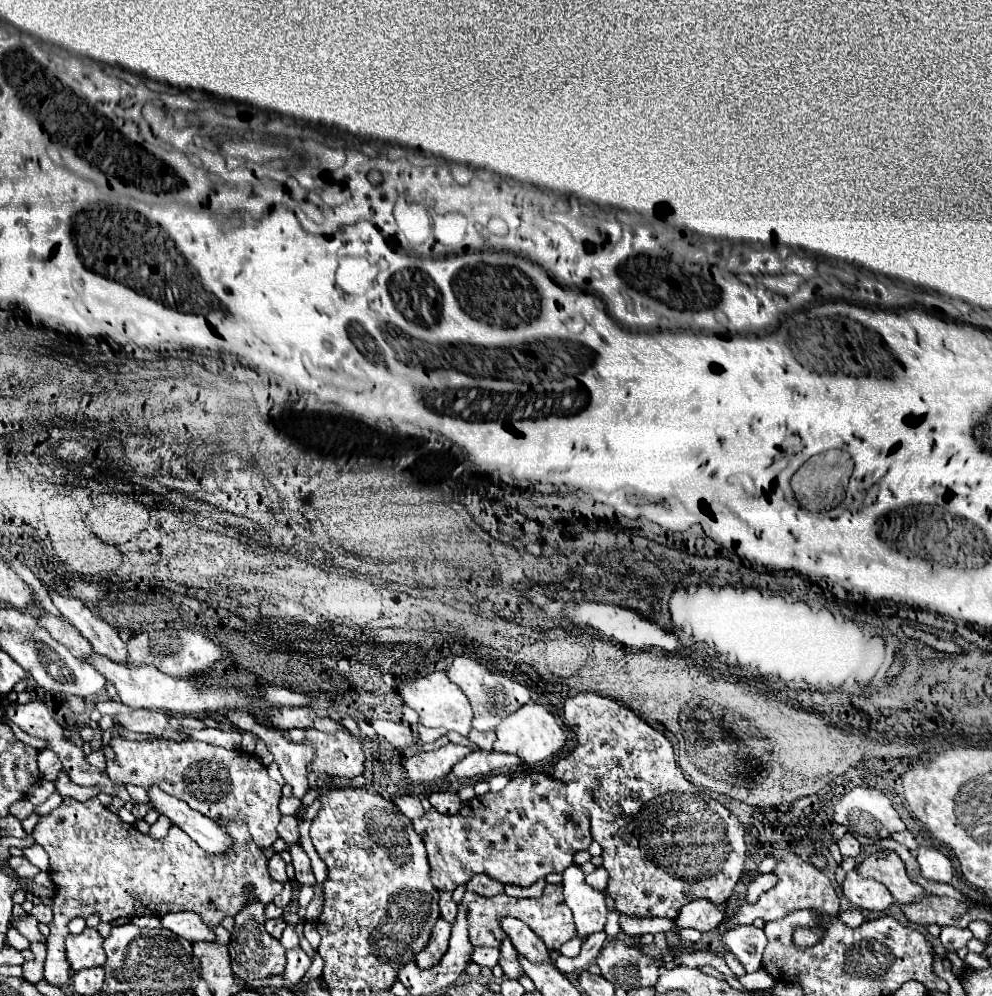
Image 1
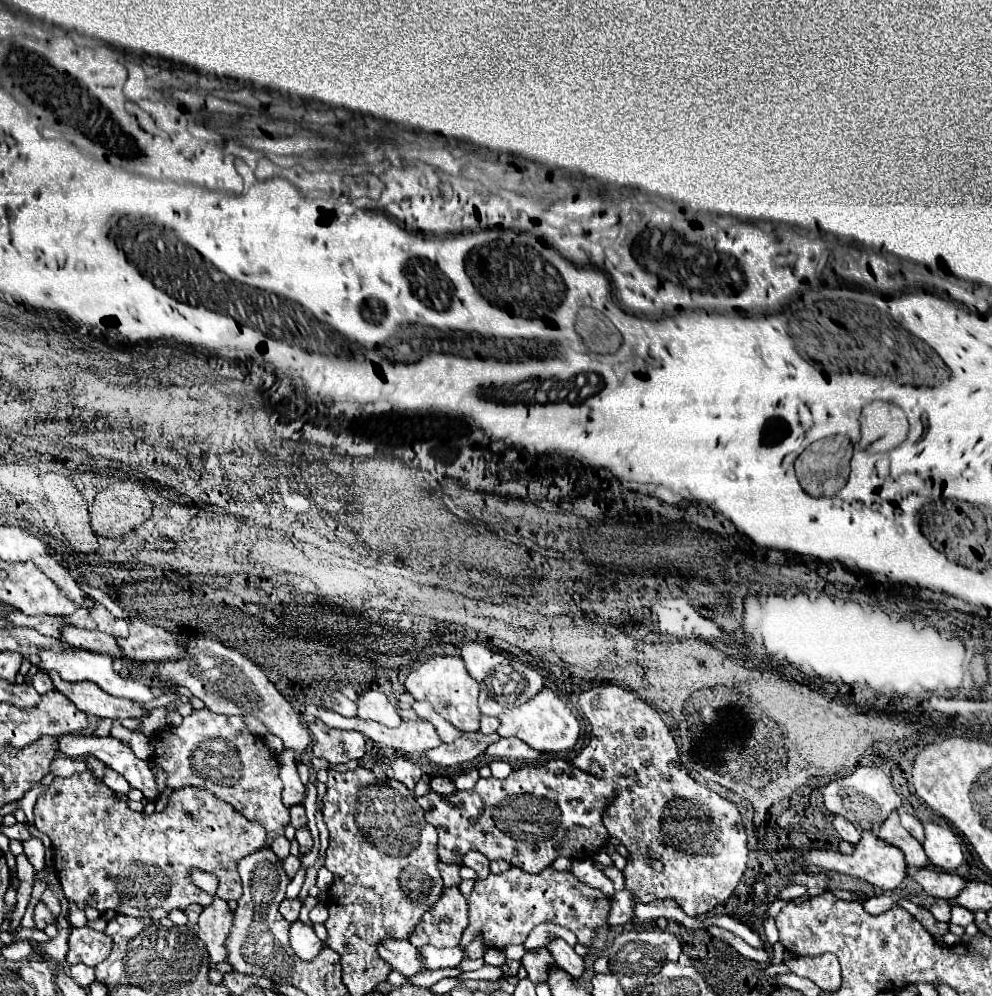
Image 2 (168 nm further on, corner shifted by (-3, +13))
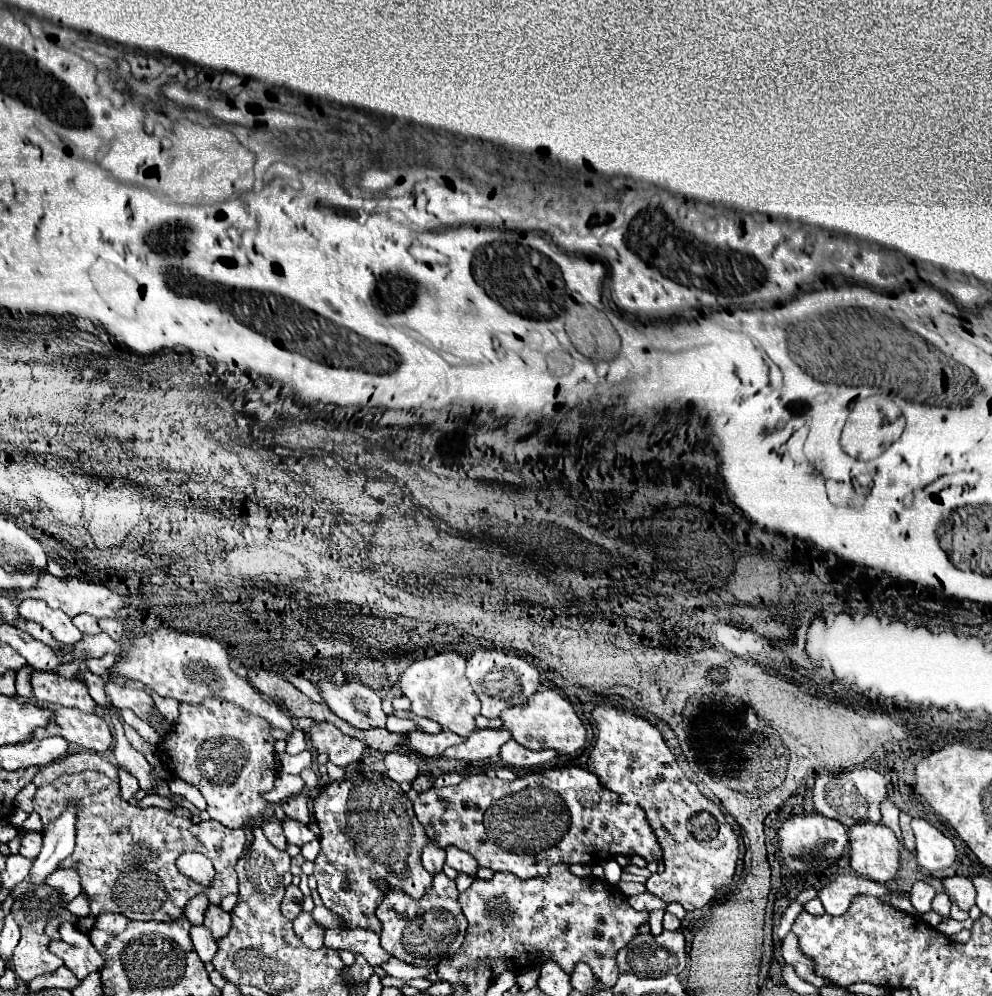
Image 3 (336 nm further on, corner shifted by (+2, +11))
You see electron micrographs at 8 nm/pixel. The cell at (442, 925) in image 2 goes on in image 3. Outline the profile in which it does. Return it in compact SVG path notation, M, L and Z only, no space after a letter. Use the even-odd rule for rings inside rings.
M443 872L435 874L431 888L427 888L419 900L413 900L403 890L391 888L385 880L375 882L381 892L385 892L375 914L383 924L381 948L385 948L387 954L411 966L435 968L461 948L467 936L467 920L459 906L459 890L455 888L455 880L447 878Z

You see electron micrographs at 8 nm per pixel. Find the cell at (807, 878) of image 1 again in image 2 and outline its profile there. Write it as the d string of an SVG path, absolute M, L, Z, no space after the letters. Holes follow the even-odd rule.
M800 872L800 874L792 874L790 876L788 886L790 884L802 884L802 886L806 886L808 888L808 894L822 894L830 886L830 876L826 872L820 872L820 874Z

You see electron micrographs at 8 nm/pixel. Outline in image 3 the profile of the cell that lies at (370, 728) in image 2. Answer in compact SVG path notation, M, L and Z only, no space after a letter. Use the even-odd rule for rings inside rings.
M413 730L407 734L407 746L425 756L425 758L437 758L443 754L443 750L447 750L449 746L455 746L455 744L461 744L463 738L449 732L449 730L441 730L439 734L427 734L423 730Z

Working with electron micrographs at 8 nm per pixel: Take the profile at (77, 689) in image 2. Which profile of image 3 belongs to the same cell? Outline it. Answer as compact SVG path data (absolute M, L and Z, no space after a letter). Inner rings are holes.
M35 670L31 676L31 686L33 686L35 700L39 700L39 702L77 708L85 714L95 712L95 702L87 694L87 686L75 678L69 680L59 674Z

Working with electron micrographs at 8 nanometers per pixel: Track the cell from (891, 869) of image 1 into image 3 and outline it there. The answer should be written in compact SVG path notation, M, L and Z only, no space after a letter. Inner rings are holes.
M965 876L945 878L943 886L945 886L945 892L949 894L951 902L955 902L961 910L971 910L971 906L975 904L975 886L969 878L965 878Z

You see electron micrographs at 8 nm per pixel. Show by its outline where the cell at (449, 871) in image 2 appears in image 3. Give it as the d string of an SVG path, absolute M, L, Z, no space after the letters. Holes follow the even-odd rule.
M429 840L421 852L421 860L425 870L429 870L429 874L433 872L441 872L443 864L445 864L445 850L441 850L439 846L435 846L433 840Z

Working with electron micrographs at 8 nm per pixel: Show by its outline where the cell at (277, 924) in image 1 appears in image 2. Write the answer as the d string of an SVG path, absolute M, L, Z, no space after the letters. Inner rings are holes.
M294 898L294 900L282 900L282 902L280 902L280 914L292 924L292 922L298 920L300 906L302 906L302 902L300 902L298 898Z

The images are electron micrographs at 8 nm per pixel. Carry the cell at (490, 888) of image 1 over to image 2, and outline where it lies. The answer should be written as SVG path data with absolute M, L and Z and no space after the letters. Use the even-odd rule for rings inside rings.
M470 852L466 854L466 858L462 860L464 866L476 870L478 878L486 878L490 874L490 860L482 854L482 852Z

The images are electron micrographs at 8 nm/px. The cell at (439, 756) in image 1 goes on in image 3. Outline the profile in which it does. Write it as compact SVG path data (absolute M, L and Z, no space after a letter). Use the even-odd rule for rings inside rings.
M505 728L475 730L463 744L451 746L443 752L443 758L461 758L461 760L485 760L499 756L501 746L511 740L511 732Z

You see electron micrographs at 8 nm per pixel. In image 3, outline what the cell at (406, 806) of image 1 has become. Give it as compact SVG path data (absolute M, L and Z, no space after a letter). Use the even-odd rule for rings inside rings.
M391 752L391 754L385 754L385 766L387 766L387 774L391 780L395 782L413 782L415 776L419 774L419 768L417 764L413 762L411 756L403 756L403 754L397 754L397 752Z

